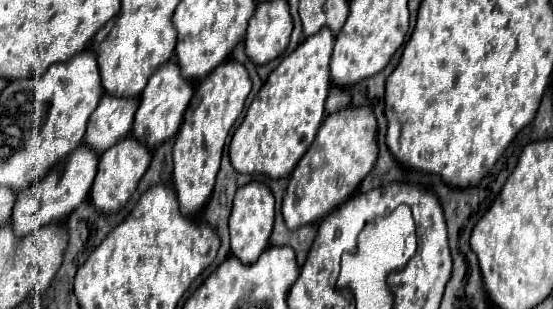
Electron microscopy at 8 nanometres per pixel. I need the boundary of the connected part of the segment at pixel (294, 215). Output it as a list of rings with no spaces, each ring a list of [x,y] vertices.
[[[347,107],[325,117],[313,145],[299,159],[283,197],[281,211],[289,229],[319,221],[359,187],[377,159],[375,133],[377,121],[369,107]]]

